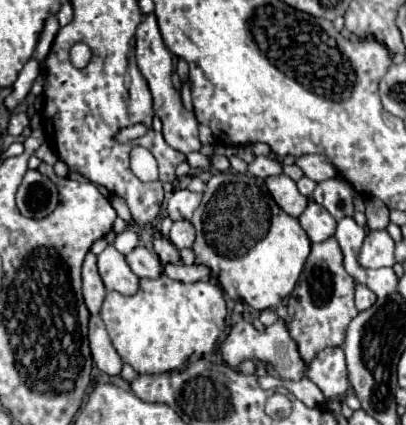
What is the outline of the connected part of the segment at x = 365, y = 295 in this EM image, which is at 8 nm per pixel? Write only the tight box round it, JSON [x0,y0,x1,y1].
[355,285,375,311]

